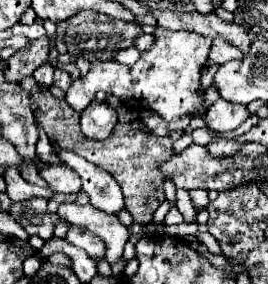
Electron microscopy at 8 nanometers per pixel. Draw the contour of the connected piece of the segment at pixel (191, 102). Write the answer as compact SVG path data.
M157 28L153 32L155 42L149 50L141 52L141 58L133 66L123 66L115 60L93 60L87 76L77 78L71 88L65 92L65 100L77 112L83 112L95 94L103 90L105 94L117 96L127 106L137 106L139 110L155 110L167 122L181 118L189 112L199 112L197 116L205 116L203 98L197 94L201 70L209 58L209 48L213 44L211 38L199 36L195 32L173 32Z

